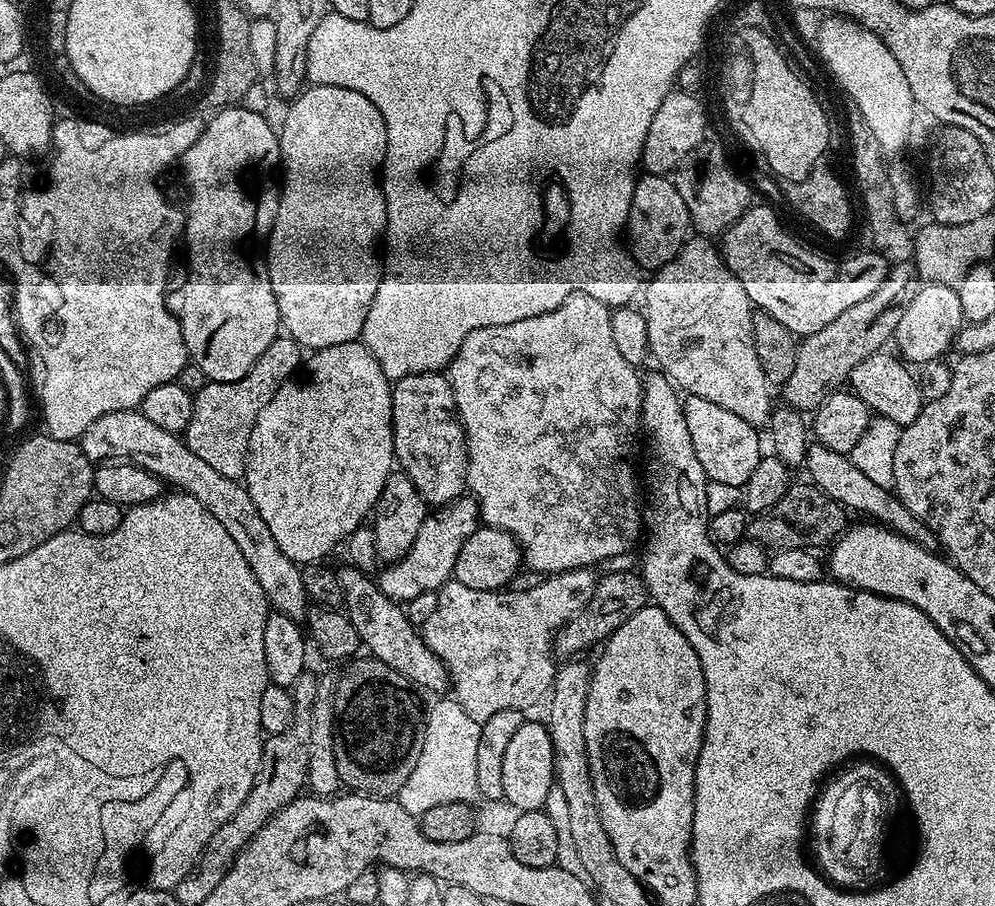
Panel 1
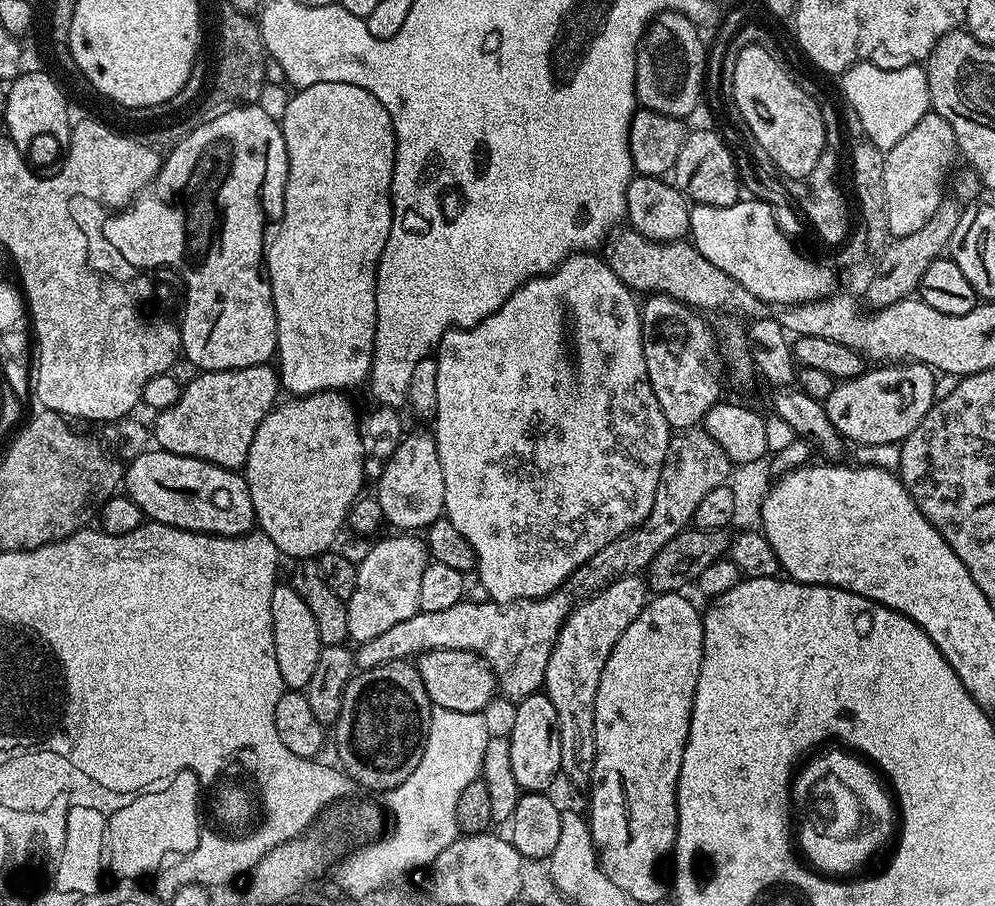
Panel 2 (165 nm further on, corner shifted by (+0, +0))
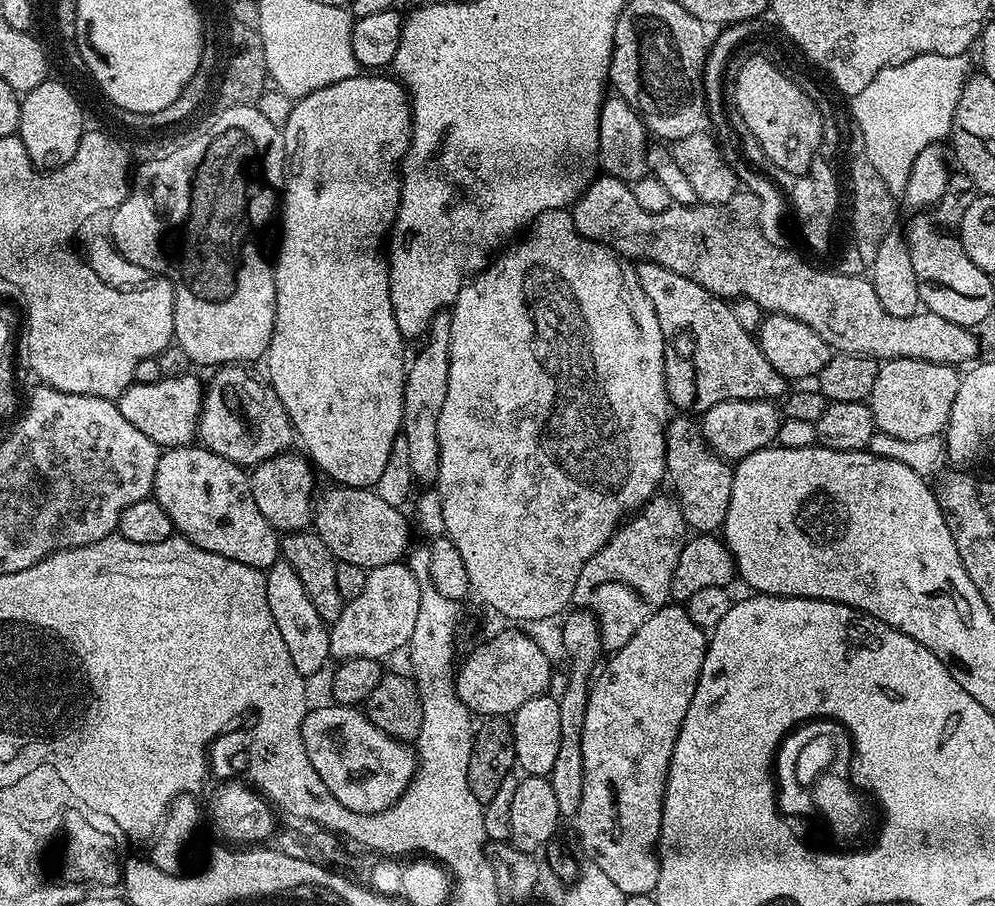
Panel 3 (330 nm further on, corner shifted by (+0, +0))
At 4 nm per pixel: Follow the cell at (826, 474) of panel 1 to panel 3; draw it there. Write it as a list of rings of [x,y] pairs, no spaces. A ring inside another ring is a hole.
[[[649,260],[639,261],[635,270],[638,286],[642,286],[646,298],[650,298],[650,306],[654,306],[654,314],[658,314],[658,326],[662,330],[664,343],[664,385],[673,409],[702,414],[723,400],[775,401],[789,391],[789,381],[778,374],[770,362],[766,362],[753,333],[738,326],[731,303],[710,294],[710,290],[698,286],[698,282],[690,282],[690,278],[682,278],[682,274],[674,274],[674,270],[666,270],[666,266],[658,266]]]

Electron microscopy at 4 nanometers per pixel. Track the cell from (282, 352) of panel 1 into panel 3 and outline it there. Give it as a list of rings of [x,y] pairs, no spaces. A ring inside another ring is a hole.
[[[195,374],[186,376],[165,376],[158,382],[131,384],[118,403],[122,418],[131,422],[136,429],[142,430],[150,442],[159,444],[161,449],[178,448],[193,443],[200,427],[200,407],[204,405],[205,385]]]

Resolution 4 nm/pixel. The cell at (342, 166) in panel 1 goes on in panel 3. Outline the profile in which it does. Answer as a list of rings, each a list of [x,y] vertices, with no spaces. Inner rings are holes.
[[[357,74],[342,82],[319,88],[295,101],[289,120],[283,126],[287,176],[282,187],[284,225],[280,228],[280,253],[274,256],[276,274],[276,321],[274,334],[266,353],[268,360],[267,383],[276,391],[290,418],[295,435],[304,443],[307,459],[329,476],[329,481],[346,488],[372,488],[386,466],[386,458],[394,446],[394,438],[402,432],[402,402],[404,401],[404,374],[406,337],[394,322],[394,306],[390,302],[388,265],[382,255],[382,245],[392,231],[396,211],[400,205],[398,173],[408,147],[412,145],[412,106],[403,84],[388,74]]]

